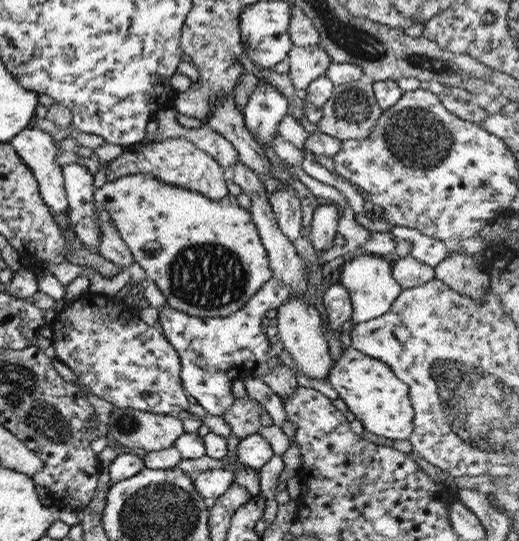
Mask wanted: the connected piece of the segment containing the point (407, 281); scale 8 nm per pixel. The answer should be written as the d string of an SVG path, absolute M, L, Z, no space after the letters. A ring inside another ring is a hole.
M407 254L394 261L391 275L401 289L414 288L433 279L433 268Z

